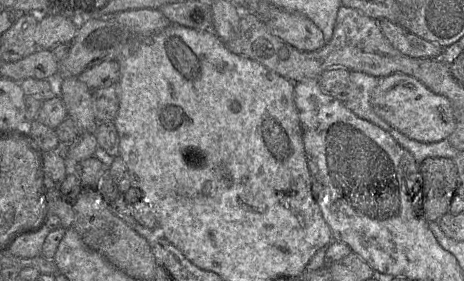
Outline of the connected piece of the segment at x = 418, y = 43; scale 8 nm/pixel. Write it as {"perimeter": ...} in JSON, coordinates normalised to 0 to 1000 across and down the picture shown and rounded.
{"perimeter":[[[810,71],[830,135],[869,196],[899,210],[950,206],[957,171],[944,157],[918,146],[838,71]]]}

